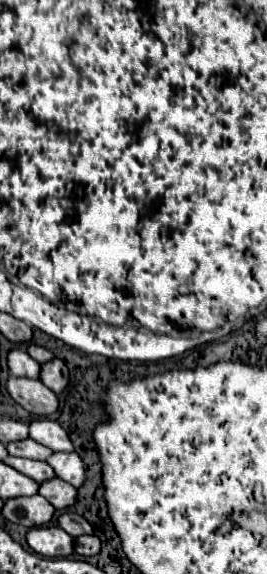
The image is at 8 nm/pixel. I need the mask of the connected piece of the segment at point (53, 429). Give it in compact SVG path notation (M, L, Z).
M33 420L29 422L29 438L51 448L54 452L72 452L74 446L67 432L55 420Z

